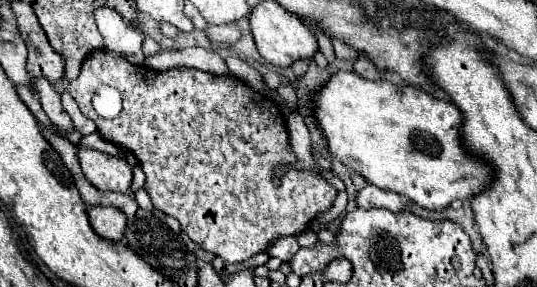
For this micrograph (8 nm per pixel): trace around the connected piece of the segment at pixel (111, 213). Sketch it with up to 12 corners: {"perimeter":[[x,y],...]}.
{"perimeter":[[114,206],[88,208],[98,236],[124,240],[124,212]]}

